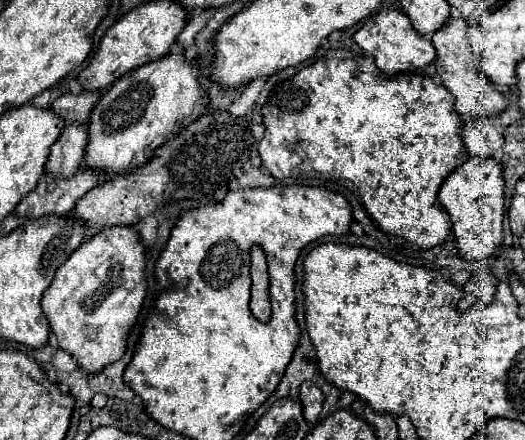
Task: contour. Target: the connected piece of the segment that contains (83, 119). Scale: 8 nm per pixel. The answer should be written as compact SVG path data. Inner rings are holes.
M82 91L80 95L62 95L52 103L52 111L64 121L72 121L78 125L86 125L92 107L96 105L100 93L98 91Z

